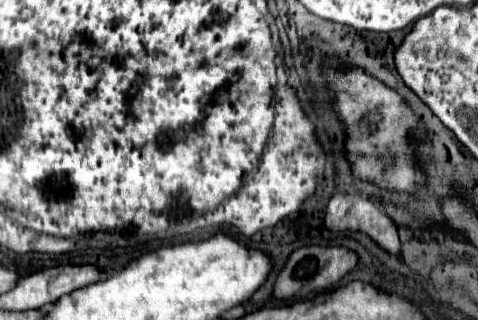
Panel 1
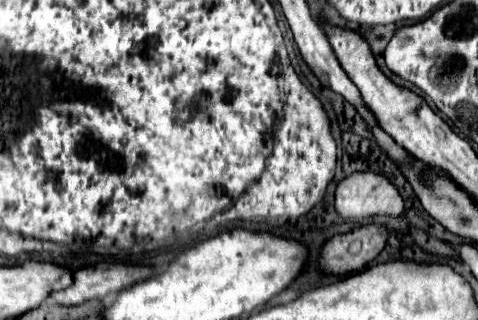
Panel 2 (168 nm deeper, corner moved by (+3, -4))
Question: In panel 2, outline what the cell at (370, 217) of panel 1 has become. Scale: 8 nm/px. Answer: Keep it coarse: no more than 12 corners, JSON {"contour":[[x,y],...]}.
{"contour":[[352,173],[336,187],[346,219],[402,215],[386,175]]}

